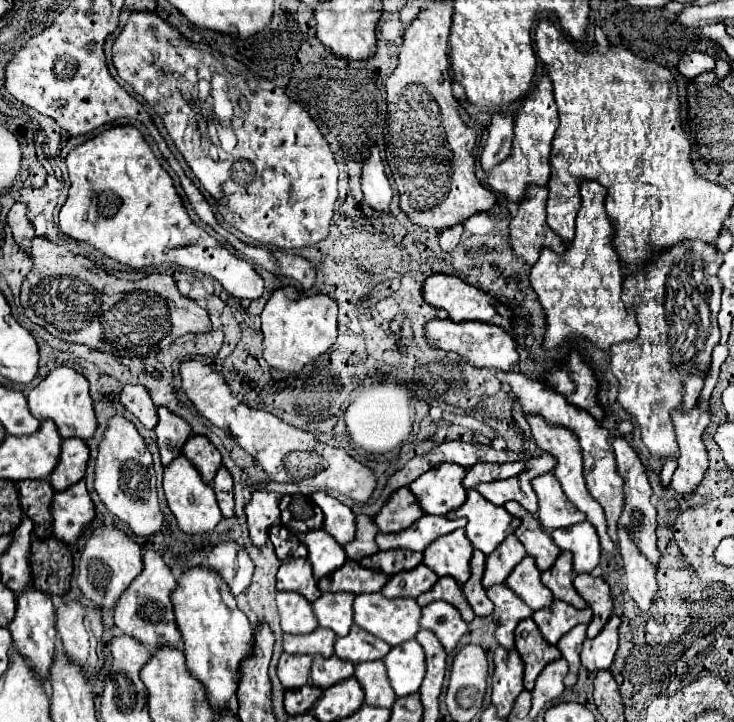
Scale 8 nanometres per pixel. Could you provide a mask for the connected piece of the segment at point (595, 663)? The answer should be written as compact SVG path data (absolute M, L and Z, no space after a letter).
M612 614L608 624L596 638L584 640L584 646L580 652L584 668L588 668L588 670L610 668L616 648L618 648L618 626L620 626L620 618L616 614Z

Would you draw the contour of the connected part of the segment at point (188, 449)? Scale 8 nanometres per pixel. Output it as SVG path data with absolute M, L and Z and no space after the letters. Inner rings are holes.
M194 434L186 440L186 444L182 446L182 454L198 468L198 472L202 474L202 480L206 484L210 484L222 464L220 460L220 452L216 450L216 446L200 434Z

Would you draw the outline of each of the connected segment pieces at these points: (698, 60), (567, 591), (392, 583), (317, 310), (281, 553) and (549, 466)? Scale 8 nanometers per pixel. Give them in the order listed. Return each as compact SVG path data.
M692 52L692 54L686 54L680 64L678 64L678 70L680 74L684 74L686 78L696 78L698 74L706 72L706 70L713 70L715 66L715 59L713 56L710 56L702 52Z
M560 552L554 566L542 572L542 582L554 594L554 598L572 604L574 608L586 608L588 604L578 596L576 588L572 586L572 556L570 552Z
M420 564L418 568L410 570L410 572L398 572L398 576L390 576L386 586L382 588L382 594L386 598L394 598L394 596L420 596L420 594L398 594L398 592L426 592L436 584L438 576L424 564Z
M294 286L278 288L262 310L264 332L264 360L284 372L300 372L310 360L324 354L336 342L338 304L328 294L306 296Z
M272 526L270 528L270 540L276 548L276 556L280 560L288 560L288 558L306 558L308 550L306 546L298 540L298 536L294 532L290 532L286 526Z
M542 454L538 458L526 460L524 464L526 464L526 474L538 474L540 476L540 474L546 474L546 472L554 472L556 460L550 454Z

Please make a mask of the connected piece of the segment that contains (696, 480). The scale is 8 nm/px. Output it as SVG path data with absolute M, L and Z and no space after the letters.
M698 404L692 410L674 408L672 422L680 454L678 454L678 468L672 476L670 486L676 492L684 494L692 492L700 484L708 468L708 454L702 442L702 434L710 422L710 412L700 410Z

